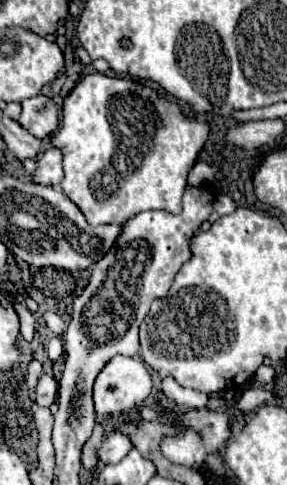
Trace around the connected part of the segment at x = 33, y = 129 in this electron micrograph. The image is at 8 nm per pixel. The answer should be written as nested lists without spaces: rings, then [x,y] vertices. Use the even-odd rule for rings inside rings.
[[[37,95],[25,99],[21,105],[23,105],[23,113],[17,121],[23,129],[27,129],[37,139],[45,139],[51,133],[55,133],[55,129],[59,127],[59,113],[49,97]]]

